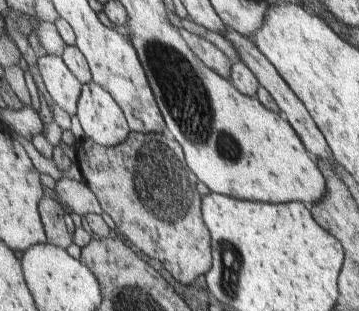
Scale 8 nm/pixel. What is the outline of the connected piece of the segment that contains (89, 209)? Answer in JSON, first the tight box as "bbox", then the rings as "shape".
{"bbox":[54,177,104,218],"shape":[[[64,177],[56,182],[54,188],[57,201],[68,206],[71,212],[82,218],[89,214],[104,214],[98,197],[84,180]]]}

